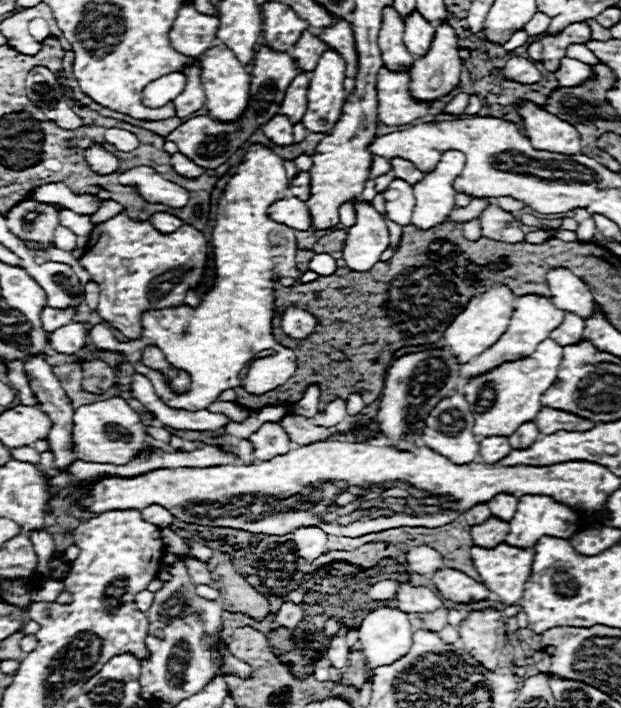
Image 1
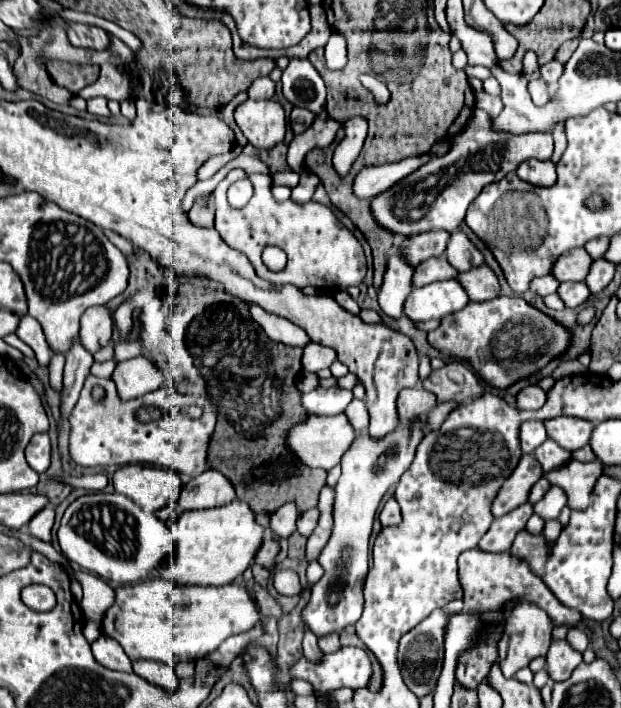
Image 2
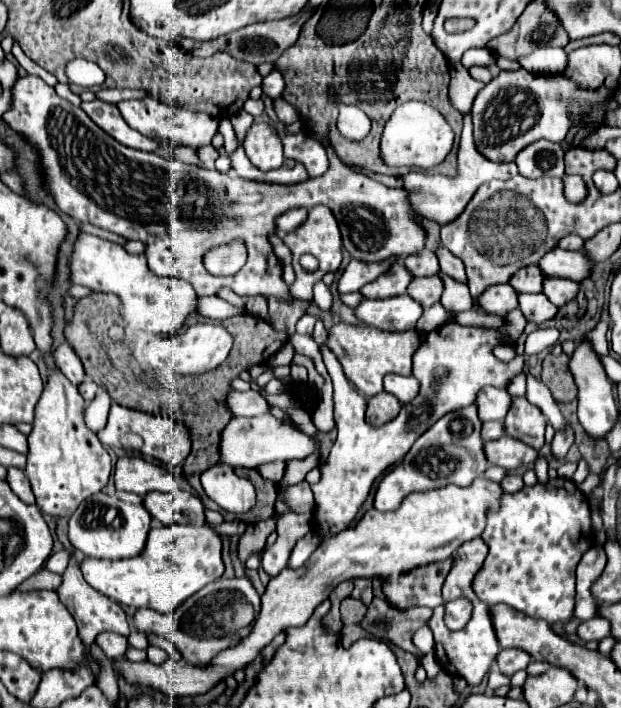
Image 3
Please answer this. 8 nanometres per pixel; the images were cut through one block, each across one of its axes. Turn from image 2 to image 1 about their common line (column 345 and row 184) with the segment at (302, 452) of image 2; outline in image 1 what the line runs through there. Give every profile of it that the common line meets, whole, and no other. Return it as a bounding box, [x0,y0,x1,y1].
[412,150,464,228]

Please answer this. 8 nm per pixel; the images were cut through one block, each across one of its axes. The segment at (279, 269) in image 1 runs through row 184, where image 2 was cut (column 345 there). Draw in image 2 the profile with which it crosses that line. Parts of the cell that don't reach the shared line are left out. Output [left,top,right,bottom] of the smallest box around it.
[216,170,366,292]

